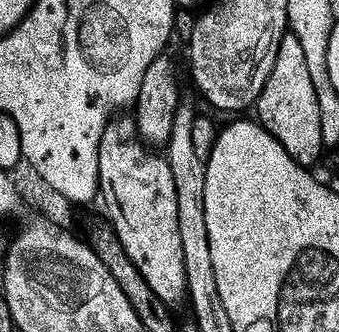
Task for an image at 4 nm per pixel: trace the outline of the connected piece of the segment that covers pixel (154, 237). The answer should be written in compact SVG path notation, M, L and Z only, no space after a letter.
M130 116L108 121L105 131L101 135L101 143L99 144L99 191L98 196L103 197L103 205L107 208L106 219L112 229L115 230L117 239L120 240L121 247L124 248L125 254L133 261L137 270L141 273L141 278L145 280L152 289L153 295L157 295L157 299L161 300L168 307L174 306L174 301L179 301L188 296L187 279L185 277L185 263L181 255L181 231L177 229L177 195L173 187L173 171L169 171L169 163L166 156L162 152L152 151L142 140L140 140L139 132L135 127L135 122Z

